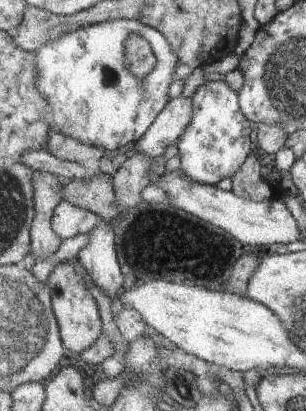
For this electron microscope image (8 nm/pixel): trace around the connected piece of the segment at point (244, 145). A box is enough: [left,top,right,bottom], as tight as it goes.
[178,81,255,185]

